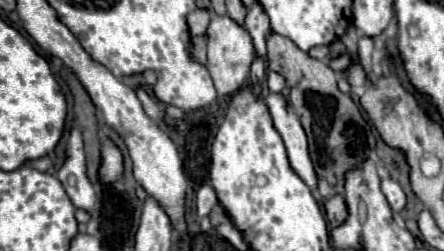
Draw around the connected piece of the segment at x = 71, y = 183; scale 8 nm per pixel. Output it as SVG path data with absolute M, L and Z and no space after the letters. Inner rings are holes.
M72 128L66 148L66 162L58 170L58 180L62 182L64 190L68 192L72 204L76 208L92 210L96 206L96 188L86 176L86 162L84 162L84 148L82 148L82 136L76 128Z

